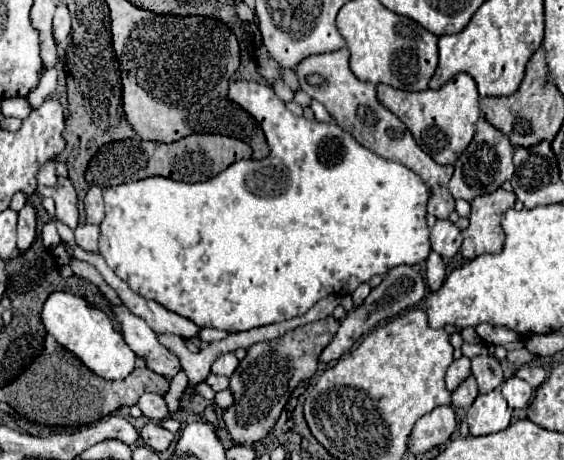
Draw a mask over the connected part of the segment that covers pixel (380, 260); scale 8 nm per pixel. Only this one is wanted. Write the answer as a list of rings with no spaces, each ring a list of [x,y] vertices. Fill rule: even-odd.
[[[232,82],[228,88],[228,98],[240,104],[246,112],[250,112],[262,126],[270,156],[266,160],[238,160],[232,166],[228,166],[224,172],[214,176],[212,180],[188,184],[188,182],[176,182],[162,176],[144,178],[138,182],[128,182],[120,186],[112,186],[104,192],[104,204],[106,204],[106,218],[100,224],[100,254],[106,258],[108,266],[116,272],[118,278],[128,282],[128,286],[140,294],[142,298],[156,300],[164,308],[192,320],[200,328],[220,328],[226,332],[242,332],[282,320],[290,320],[294,316],[302,316],[308,312],[320,298],[326,298],[328,294],[352,294],[362,282],[368,282],[372,276],[380,274],[384,276],[390,268],[400,264],[418,264],[428,258],[430,254],[430,228],[426,224],[426,204],[430,198],[430,186],[422,182],[418,174],[414,174],[404,164],[384,160],[366,146],[358,144],[352,134],[344,132],[336,122],[318,122],[308,120],[304,116],[292,114],[284,102],[274,94],[274,90],[260,82]]]

